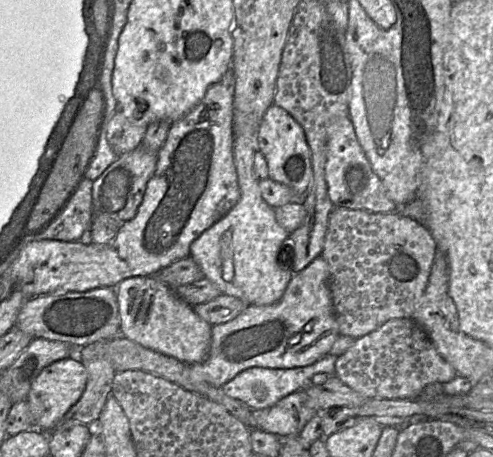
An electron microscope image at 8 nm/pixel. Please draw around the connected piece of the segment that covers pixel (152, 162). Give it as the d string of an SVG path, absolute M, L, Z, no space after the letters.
M141 146L119 156L98 179L93 181L92 217L107 216L119 226L131 220L136 215L147 184L155 173L157 158L157 153Z

